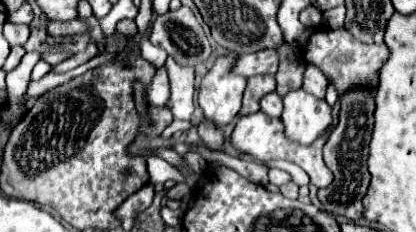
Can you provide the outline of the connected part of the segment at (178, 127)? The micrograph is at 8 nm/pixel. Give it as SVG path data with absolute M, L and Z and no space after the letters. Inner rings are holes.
M174 120L160 135L163 139L169 139L173 136L173 134L177 131L185 132L193 127L197 127L197 125L193 125L190 121L184 120Z

